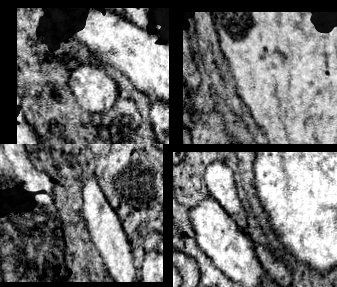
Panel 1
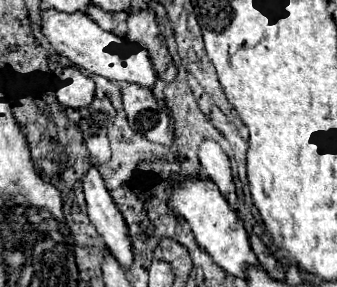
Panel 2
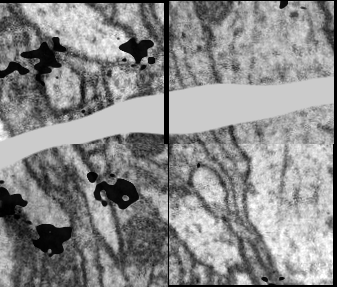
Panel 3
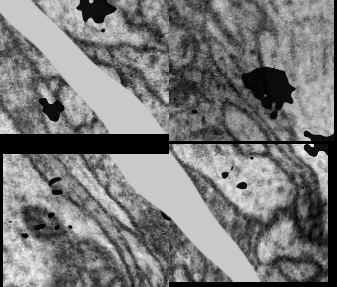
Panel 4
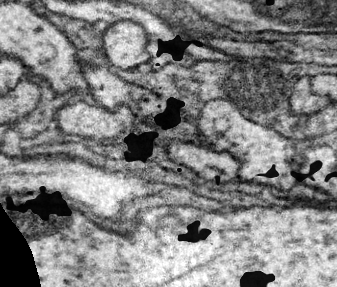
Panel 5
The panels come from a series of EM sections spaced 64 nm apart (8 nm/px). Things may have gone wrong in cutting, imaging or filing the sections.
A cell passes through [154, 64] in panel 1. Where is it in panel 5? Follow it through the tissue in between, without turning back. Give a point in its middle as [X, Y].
[17, 32]

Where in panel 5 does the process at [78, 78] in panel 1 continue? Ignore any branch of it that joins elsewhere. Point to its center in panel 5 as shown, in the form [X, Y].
[124, 45]

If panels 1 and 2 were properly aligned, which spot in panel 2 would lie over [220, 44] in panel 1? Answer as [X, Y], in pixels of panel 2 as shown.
[200, 35]

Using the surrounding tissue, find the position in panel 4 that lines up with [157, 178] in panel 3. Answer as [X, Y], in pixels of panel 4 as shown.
[192, 128]

